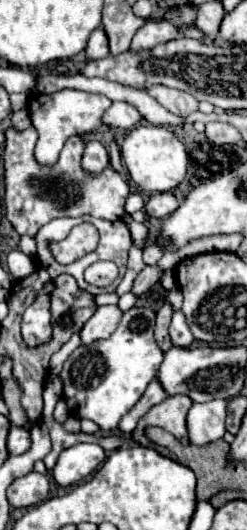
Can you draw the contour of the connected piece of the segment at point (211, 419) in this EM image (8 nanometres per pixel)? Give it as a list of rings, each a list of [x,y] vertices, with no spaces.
[[[226,400],[192,404],[188,412],[188,432],[190,442],[196,446],[204,446],[216,442],[224,436],[224,420],[226,420]]]

